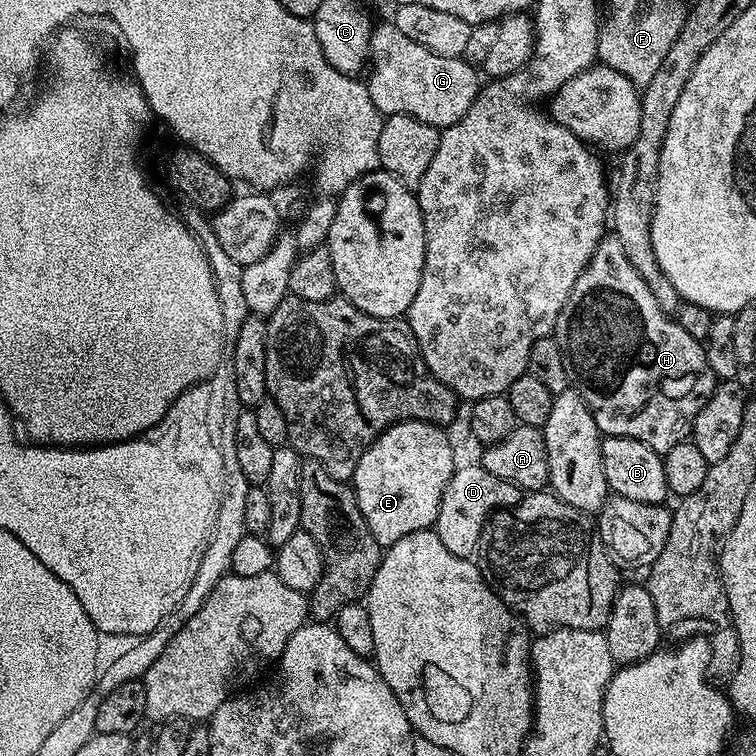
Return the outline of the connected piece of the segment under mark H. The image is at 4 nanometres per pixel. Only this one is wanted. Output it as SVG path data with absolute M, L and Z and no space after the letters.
M606 234L601 238L586 270L582 270L582 274L578 274L578 282L574 282L574 290L570 290L570 298L566 298L566 306L562 306L562 310L558 314L554 335L562 350L562 358L566 362L571 387L586 402L590 414L594 414L594 422L600 433L604 436L634 438L638 442L650 446L650 450L661 454L674 450L674 446L685 443L691 437L694 418L698 418L698 410L702 410L702 406L706 406L710 394L718 383L714 370L710 370L710 362L704 353L704 344L690 338L690 334L686 334L686 330L682 330L682 326L677 320L664 312L662 306L658 306L654 294L650 294L650 286L646 286L646 282L642 282L638 270L634 270L632 263L626 259L626 254L622 251L622 242L618 242L618 238L614 234Z

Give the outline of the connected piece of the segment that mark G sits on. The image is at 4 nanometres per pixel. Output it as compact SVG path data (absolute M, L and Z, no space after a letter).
M394 22L377 23L373 27L368 54L368 93L374 106L385 118L413 116L443 130L462 119L482 87L481 73L477 65L467 64L461 57L443 57L433 50L428 50L426 46L406 38Z

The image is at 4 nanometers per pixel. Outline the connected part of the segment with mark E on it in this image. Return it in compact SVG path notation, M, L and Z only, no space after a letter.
M404 420L390 426L358 458L350 487L370 526L370 534L387 546L411 532L435 525L442 494L458 467L452 444L443 427L424 420Z

